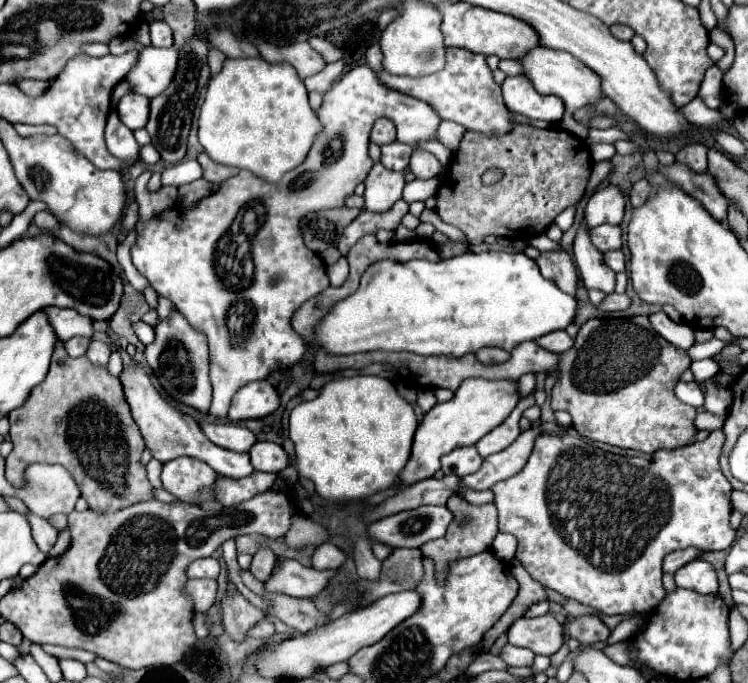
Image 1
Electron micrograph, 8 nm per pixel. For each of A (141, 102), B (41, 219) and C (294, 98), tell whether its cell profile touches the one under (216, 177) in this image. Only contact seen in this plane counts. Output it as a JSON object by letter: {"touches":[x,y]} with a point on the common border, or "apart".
{"A":"apart","B":"apart","C":{"touches":[220,163]}}

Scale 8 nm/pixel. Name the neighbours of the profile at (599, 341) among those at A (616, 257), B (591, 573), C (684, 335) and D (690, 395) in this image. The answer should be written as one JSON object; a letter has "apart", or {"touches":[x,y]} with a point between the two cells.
{"A":"apart","B":{"touches":[673,448]},"C":{"touches":[663,337]},"D":{"touches":[679,399]}}

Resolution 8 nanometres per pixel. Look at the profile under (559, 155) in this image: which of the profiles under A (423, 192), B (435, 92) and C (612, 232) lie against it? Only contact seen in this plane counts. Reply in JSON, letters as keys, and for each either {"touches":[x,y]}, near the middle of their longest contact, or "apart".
{"A":{"touches":[439,185]},"B":{"touches":[491,134]},"C":"apart"}

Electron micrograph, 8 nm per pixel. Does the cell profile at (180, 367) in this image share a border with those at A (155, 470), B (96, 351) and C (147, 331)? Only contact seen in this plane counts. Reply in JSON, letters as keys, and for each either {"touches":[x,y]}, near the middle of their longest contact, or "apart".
{"A":"apart","B":"apart","C":{"touches":[154,338]}}

